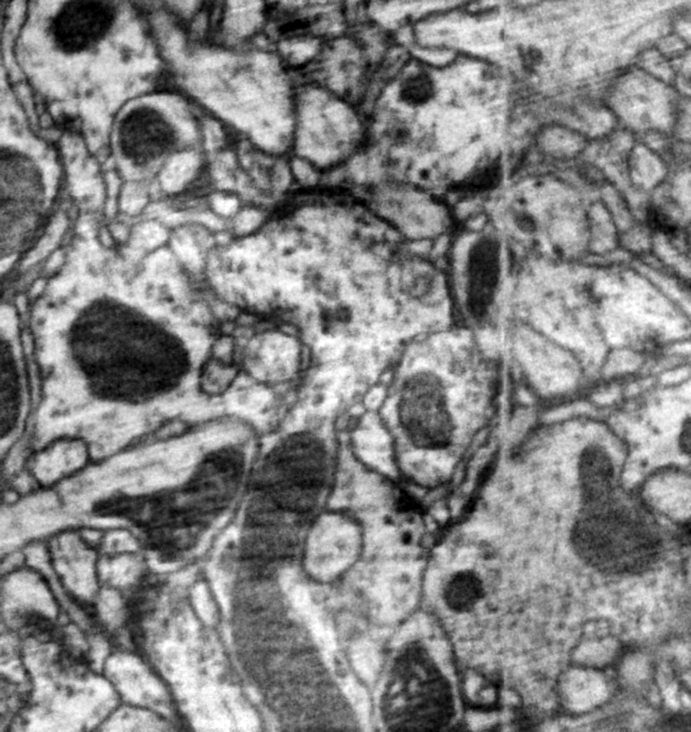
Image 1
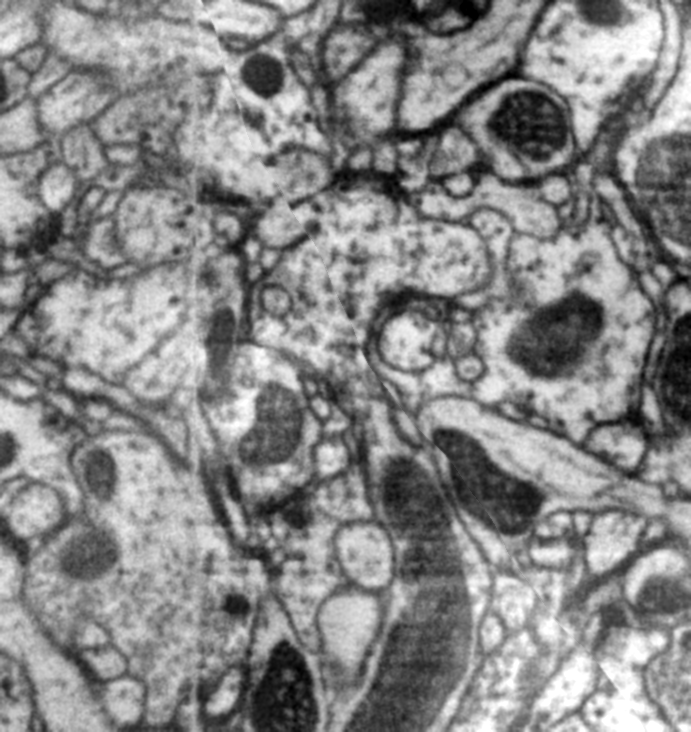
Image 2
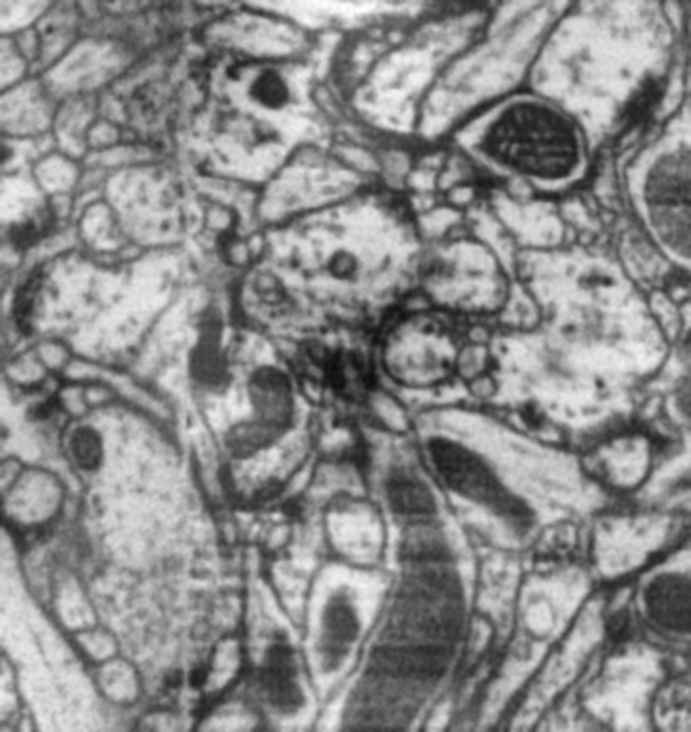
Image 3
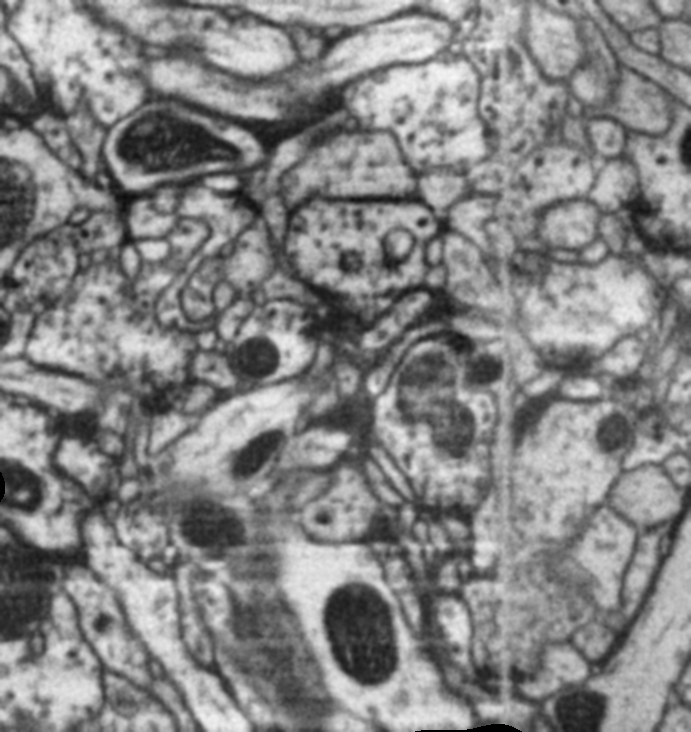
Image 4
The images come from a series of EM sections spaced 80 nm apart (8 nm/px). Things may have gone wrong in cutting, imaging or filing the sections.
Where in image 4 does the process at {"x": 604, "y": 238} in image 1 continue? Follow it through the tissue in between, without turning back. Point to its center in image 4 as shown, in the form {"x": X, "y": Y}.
{"x": 571, "y": 225}

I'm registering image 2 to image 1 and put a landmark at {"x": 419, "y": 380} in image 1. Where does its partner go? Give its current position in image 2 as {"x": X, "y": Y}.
{"x": 280, "y": 395}

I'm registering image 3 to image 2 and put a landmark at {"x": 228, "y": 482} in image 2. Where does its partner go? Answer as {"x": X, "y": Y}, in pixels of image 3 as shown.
{"x": 219, "y": 467}

